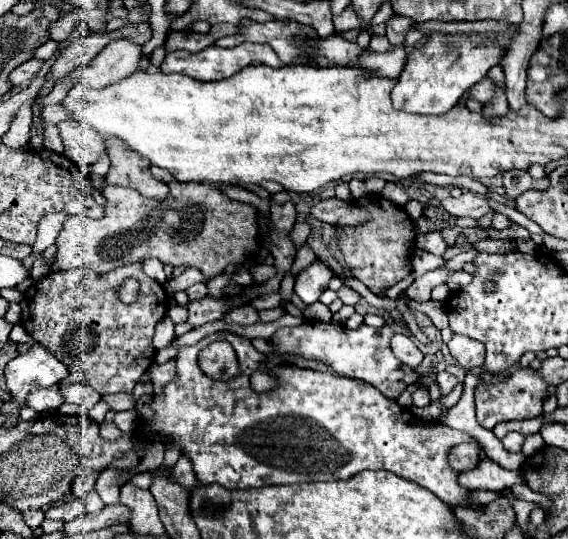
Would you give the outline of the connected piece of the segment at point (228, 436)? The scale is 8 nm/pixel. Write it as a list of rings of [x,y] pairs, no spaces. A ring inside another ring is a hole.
[[[220,331],[204,337],[192,347],[180,349],[176,357],[176,381],[164,387],[162,399],[154,399],[152,409],[156,415],[150,425],[144,425],[144,429],[164,435],[172,443],[178,443],[190,457],[200,485],[220,483],[226,489],[258,489],[266,485],[348,479],[364,469],[384,469],[418,483],[448,505],[466,505],[466,489],[458,485],[458,473],[450,469],[446,451],[458,443],[468,441],[470,435],[446,427],[438,421],[420,421],[408,409],[400,409],[396,401],[386,399],[374,385],[364,383],[362,379],[336,375],[332,371],[298,369],[292,365],[278,367],[278,387],[268,393],[254,393],[248,379],[250,373],[260,369],[260,365],[264,365],[264,355],[254,349],[250,339]],[[220,339],[226,339],[234,347],[240,365],[240,375],[228,381],[214,381],[198,369],[198,353],[212,341]]]

